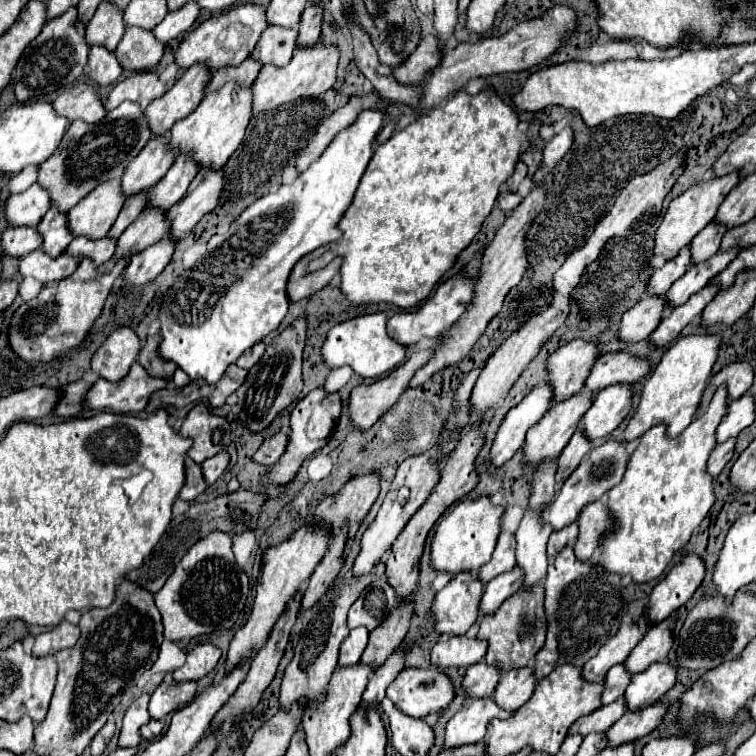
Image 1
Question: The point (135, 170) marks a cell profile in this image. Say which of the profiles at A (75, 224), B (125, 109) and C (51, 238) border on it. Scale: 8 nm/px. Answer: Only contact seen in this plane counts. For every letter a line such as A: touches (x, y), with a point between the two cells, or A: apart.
A: touches (121, 190)
B: touches (133, 158)
C: apart

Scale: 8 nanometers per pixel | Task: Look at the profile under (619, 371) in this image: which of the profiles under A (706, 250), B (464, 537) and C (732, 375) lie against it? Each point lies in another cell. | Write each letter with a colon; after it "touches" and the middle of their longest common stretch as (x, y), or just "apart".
A: apart
B: apart
C: apart

